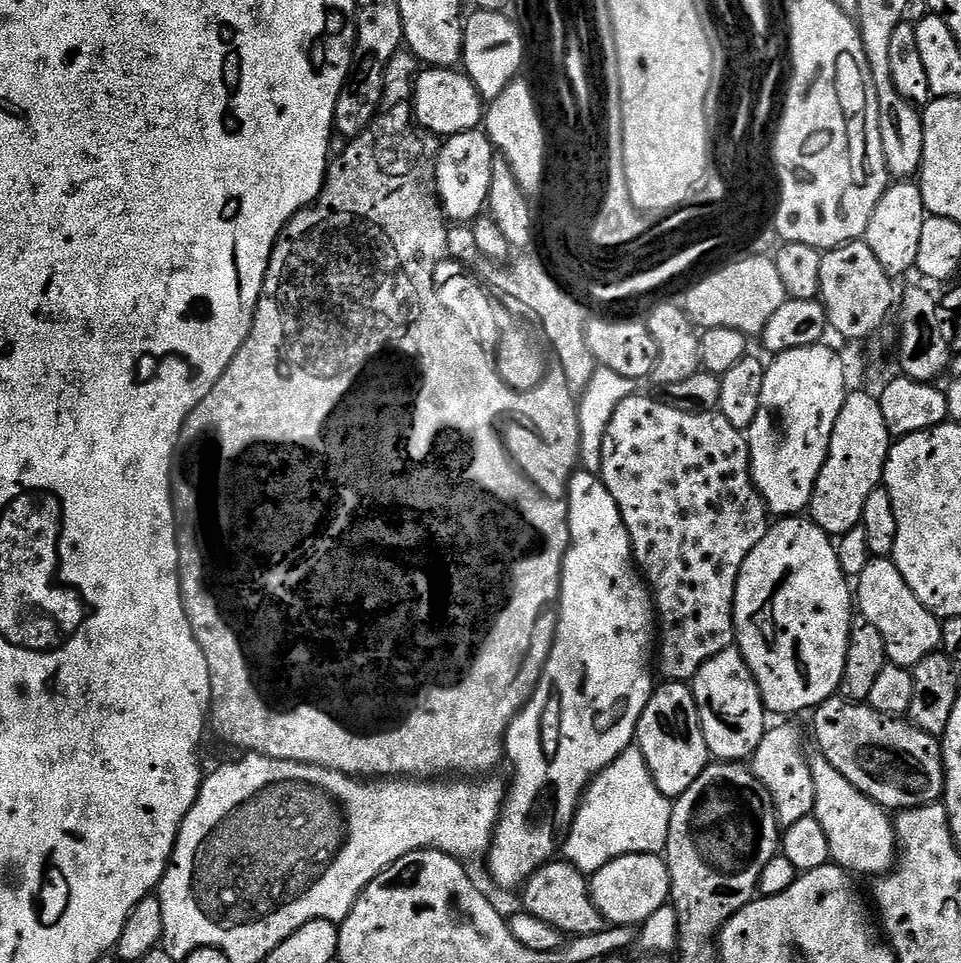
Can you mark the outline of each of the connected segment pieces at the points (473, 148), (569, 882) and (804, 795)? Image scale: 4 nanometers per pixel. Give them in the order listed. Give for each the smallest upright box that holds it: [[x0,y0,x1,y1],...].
[[434,130,494,221],[522,858,606,937],[750,722,815,829]]

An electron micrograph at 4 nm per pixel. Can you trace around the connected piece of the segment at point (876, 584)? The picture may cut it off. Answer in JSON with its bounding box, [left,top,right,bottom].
[854,558,940,670]

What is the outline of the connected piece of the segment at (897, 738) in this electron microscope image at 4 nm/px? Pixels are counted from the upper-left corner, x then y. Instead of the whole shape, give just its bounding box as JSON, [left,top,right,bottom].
[812,698,944,810]

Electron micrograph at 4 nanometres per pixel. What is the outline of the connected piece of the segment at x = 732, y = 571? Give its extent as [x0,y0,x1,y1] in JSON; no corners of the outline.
[599,394,770,682]

